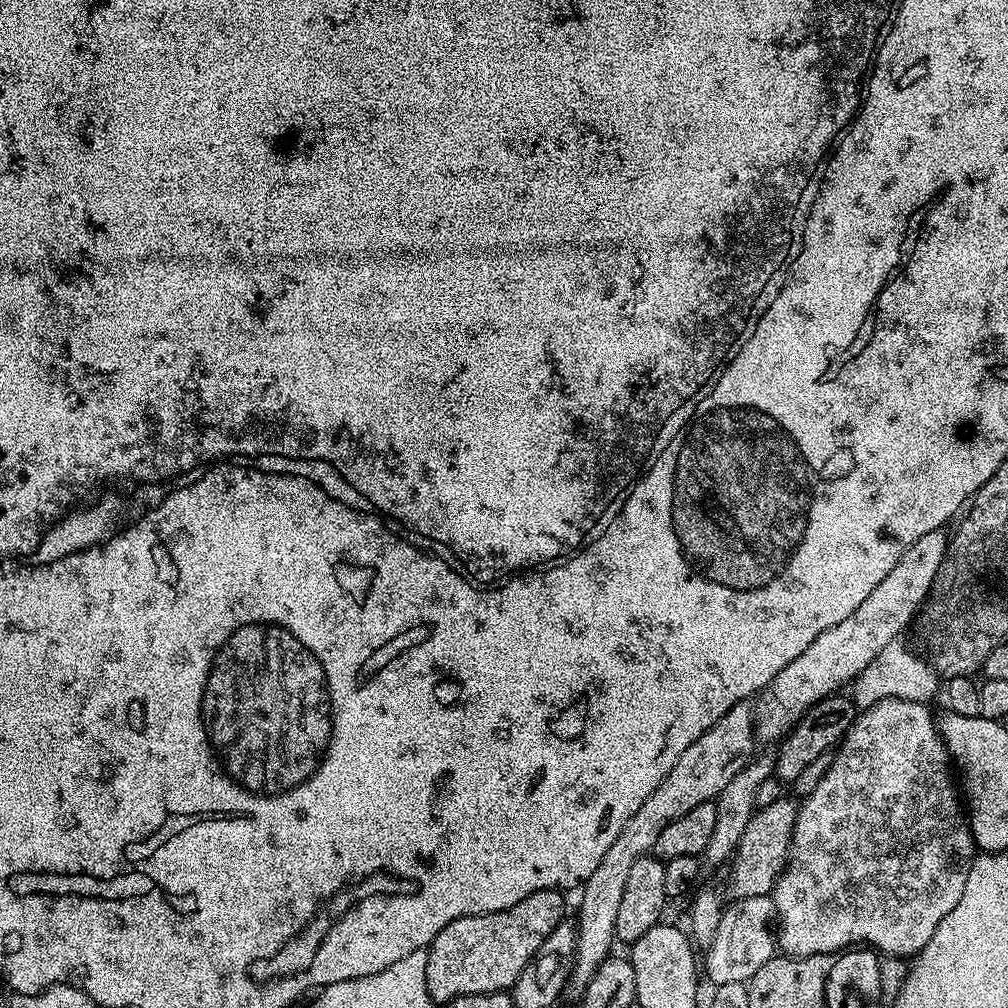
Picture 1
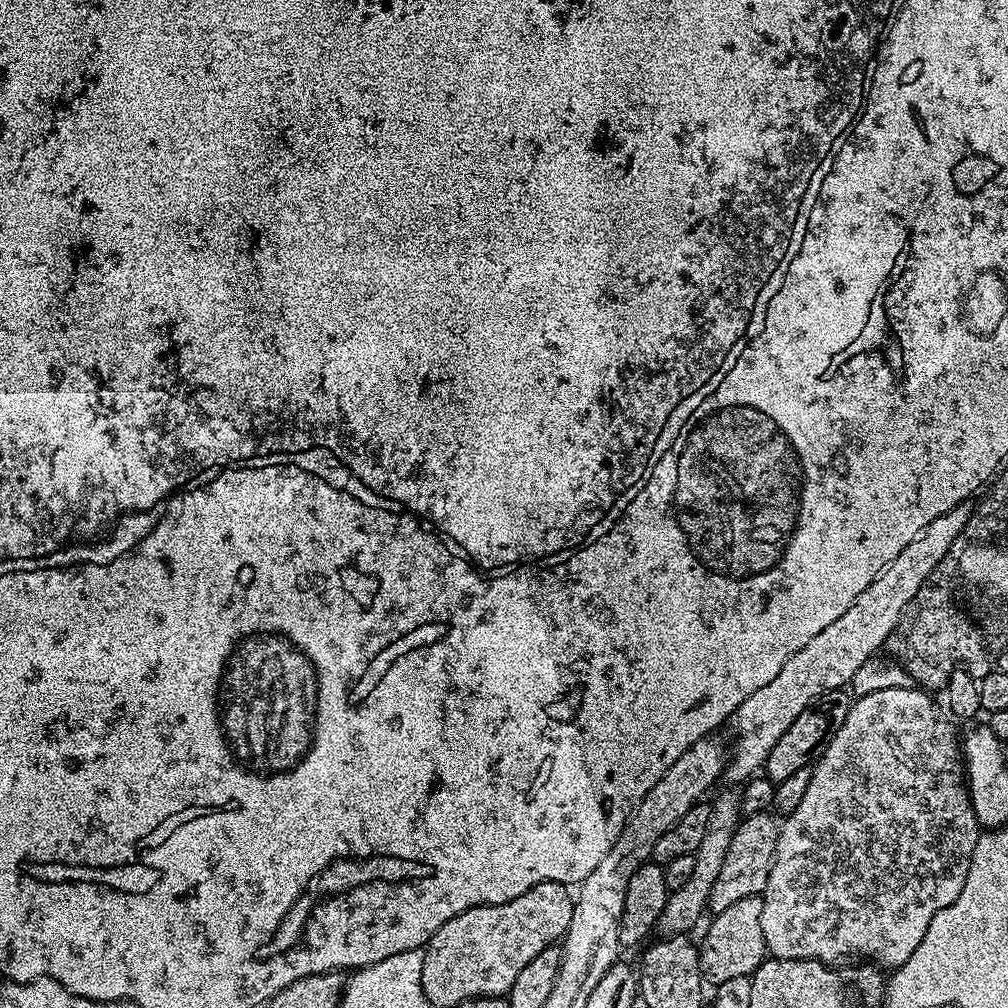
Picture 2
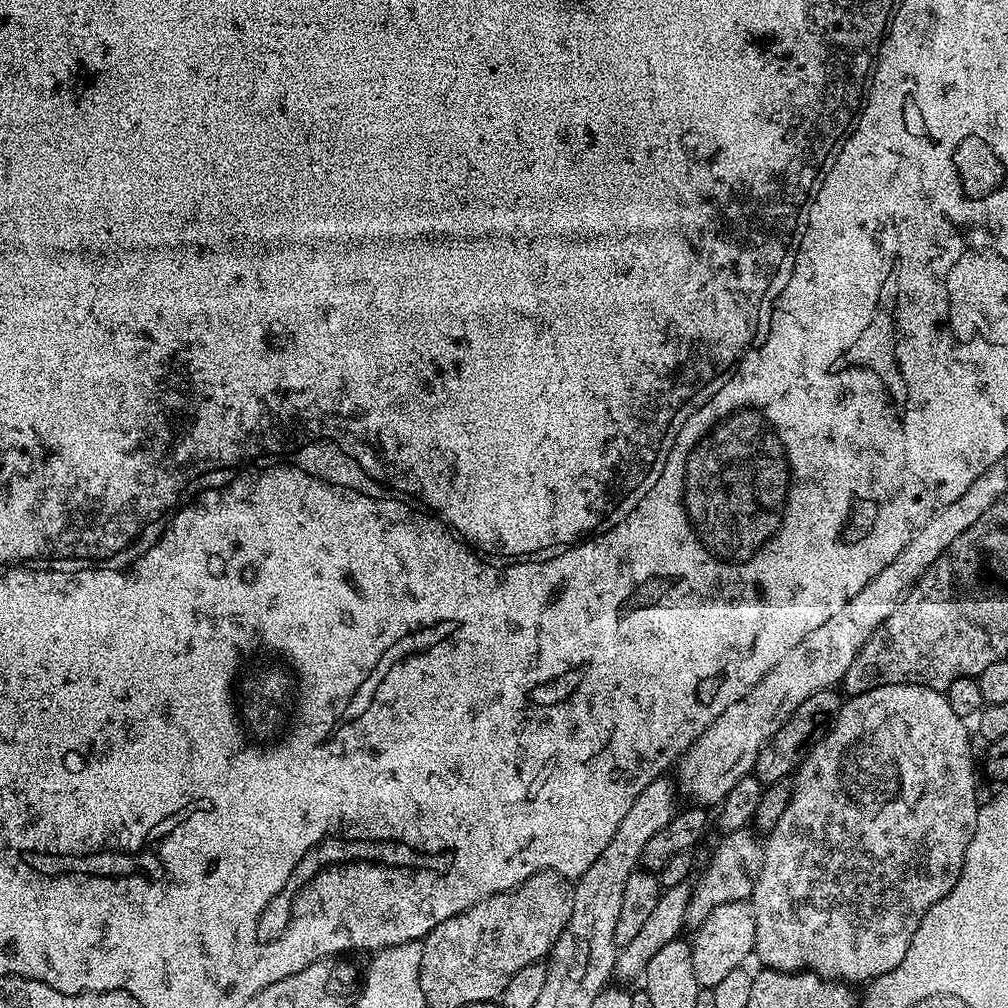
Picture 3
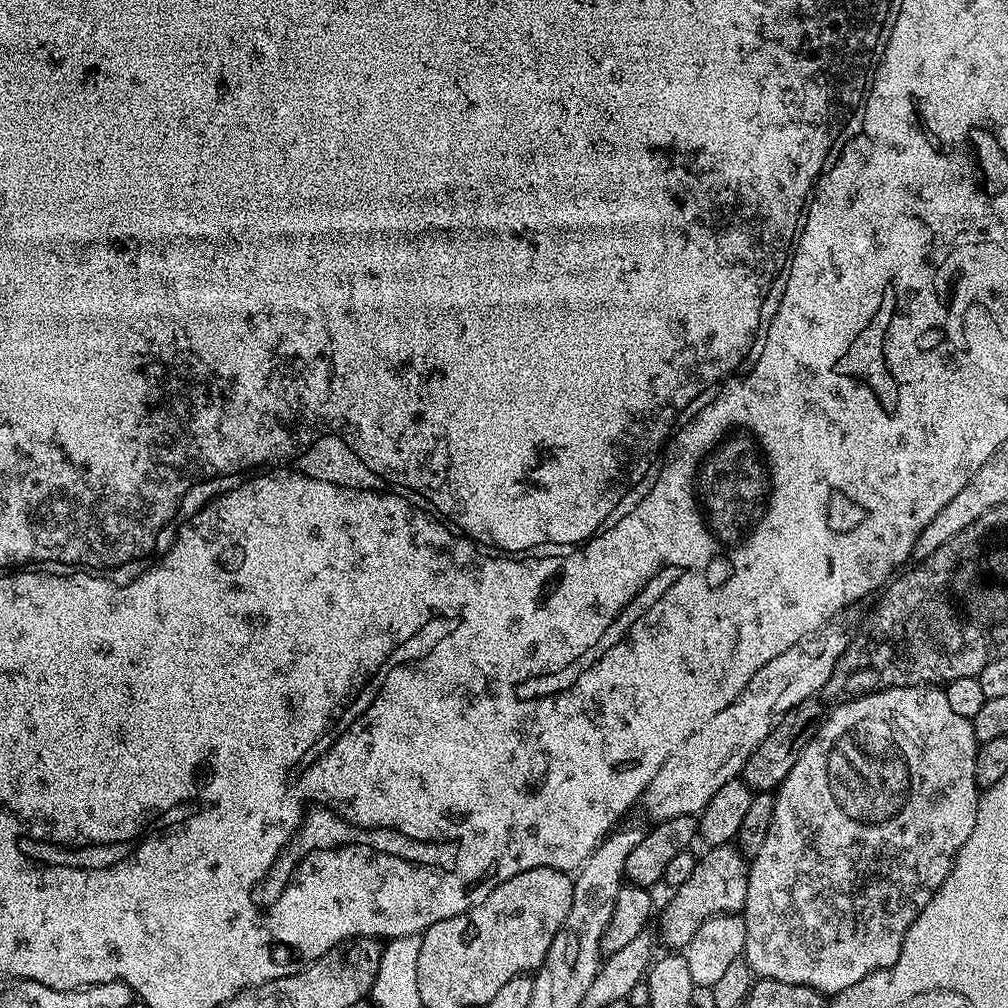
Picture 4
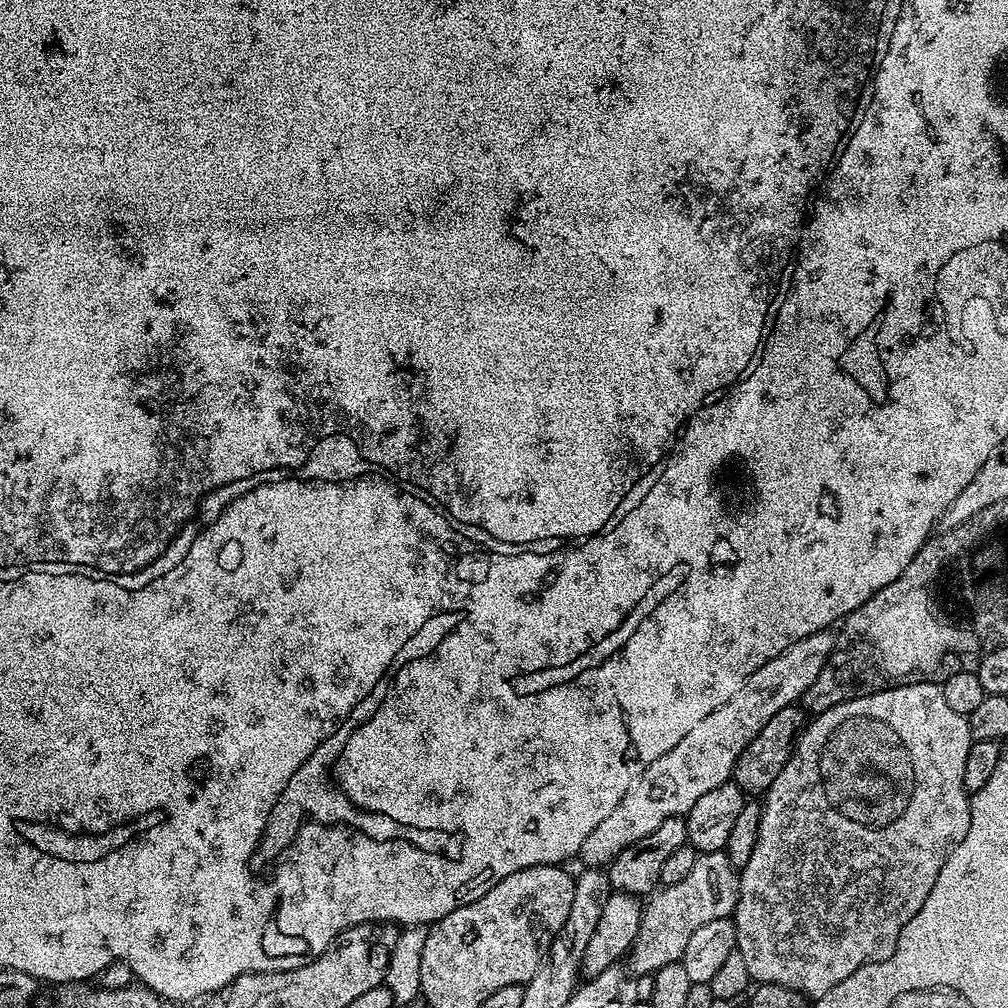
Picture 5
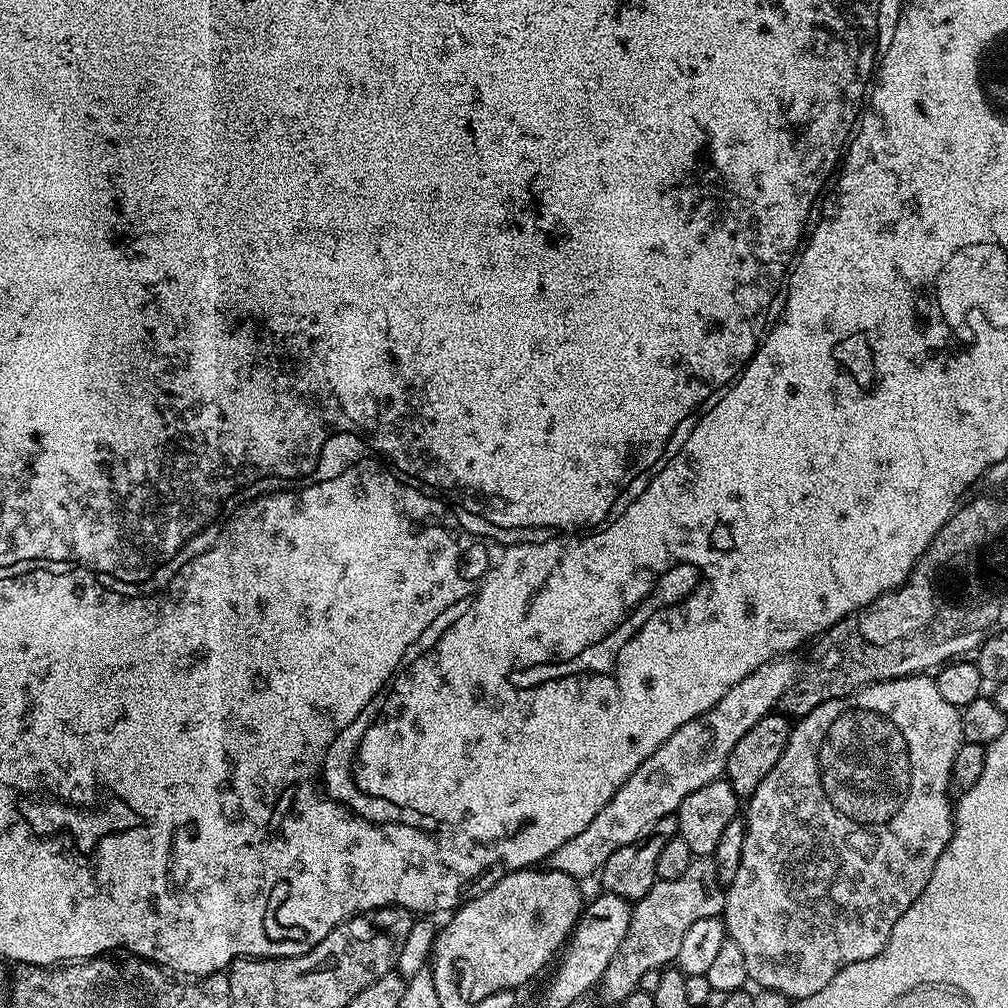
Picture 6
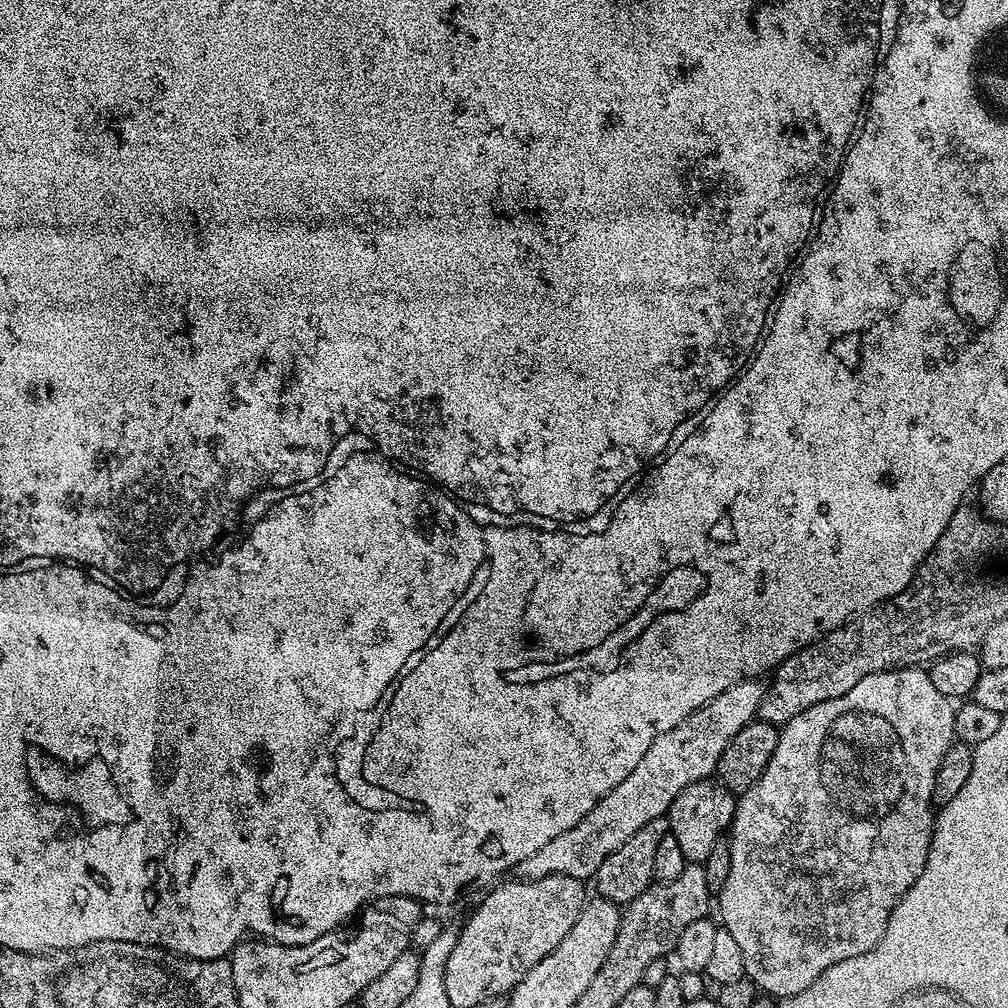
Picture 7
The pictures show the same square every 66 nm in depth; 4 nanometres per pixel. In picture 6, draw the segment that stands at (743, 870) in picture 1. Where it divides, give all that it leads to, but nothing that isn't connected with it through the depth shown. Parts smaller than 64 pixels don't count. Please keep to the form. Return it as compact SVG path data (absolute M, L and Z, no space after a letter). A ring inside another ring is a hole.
M711 858L693 859L690 870L682 878L657 880L656 885L641 900L632 904L630 926L618 954L610 958L604 976L600 979L598 993L606 1003L619 1006L631 992L637 991L642 974L671 965L682 947L686 930L702 918L720 916L724 911L726 888L721 884Z

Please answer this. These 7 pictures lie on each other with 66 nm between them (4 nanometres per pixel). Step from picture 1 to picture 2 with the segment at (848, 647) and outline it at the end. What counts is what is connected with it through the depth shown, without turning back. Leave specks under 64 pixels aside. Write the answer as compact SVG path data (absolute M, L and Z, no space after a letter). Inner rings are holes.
M971 503L959 504L954 506L954 510L934 518L930 526L921 528L914 542L910 542L910 546L906 546L906 550L902 550L902 554L898 554L898 558L894 558L894 562L890 562L890 566L886 566L880 576L862 590L862 594L858 594L842 618L826 626L822 634L814 634L814 638L810 638L798 654L784 663L773 680L766 682L762 690L754 690L754 694L736 708L730 720L730 724L736 727L736 741L732 748L730 744L730 759L723 775L725 781L729 780L729 785L743 785L757 775L763 769L770 750L774 750L774 742L790 730L790 722L794 722L794 718L798 718L798 714L802 714L802 710L809 708L822 694L851 685L858 668L887 645L909 602L928 583L934 566L942 562L954 538L962 534L966 522L972 517L972 509Z

